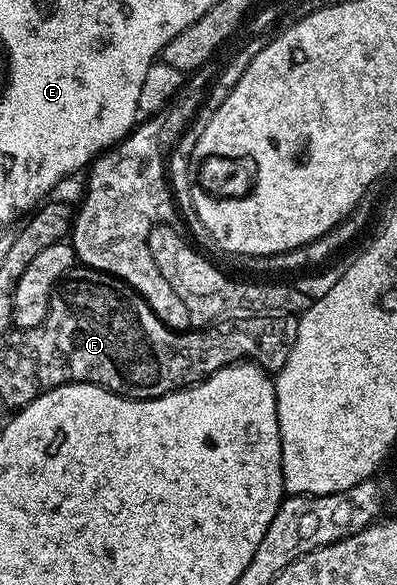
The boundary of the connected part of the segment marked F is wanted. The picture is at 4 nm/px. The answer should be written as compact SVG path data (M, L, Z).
M82 268L69 280L58 283L50 297L44 321L36 328L21 331L21 334L26 338L40 338L40 344L46 342L46 346L48 338L50 346L54 338L54 366L46 366L46 376L40 384L47 388L42 388L42 394L58 386L67 386L70 382L91 382L93 386L103 386L124 398L159 398L203 382L220 368L231 366L234 362L247 361L267 372L280 371L288 360L292 344L296 344L297 331L298 318L292 314L263 314L256 318L227 320L205 328L190 328L185 332L169 330L132 287L120 284L110 274Z

